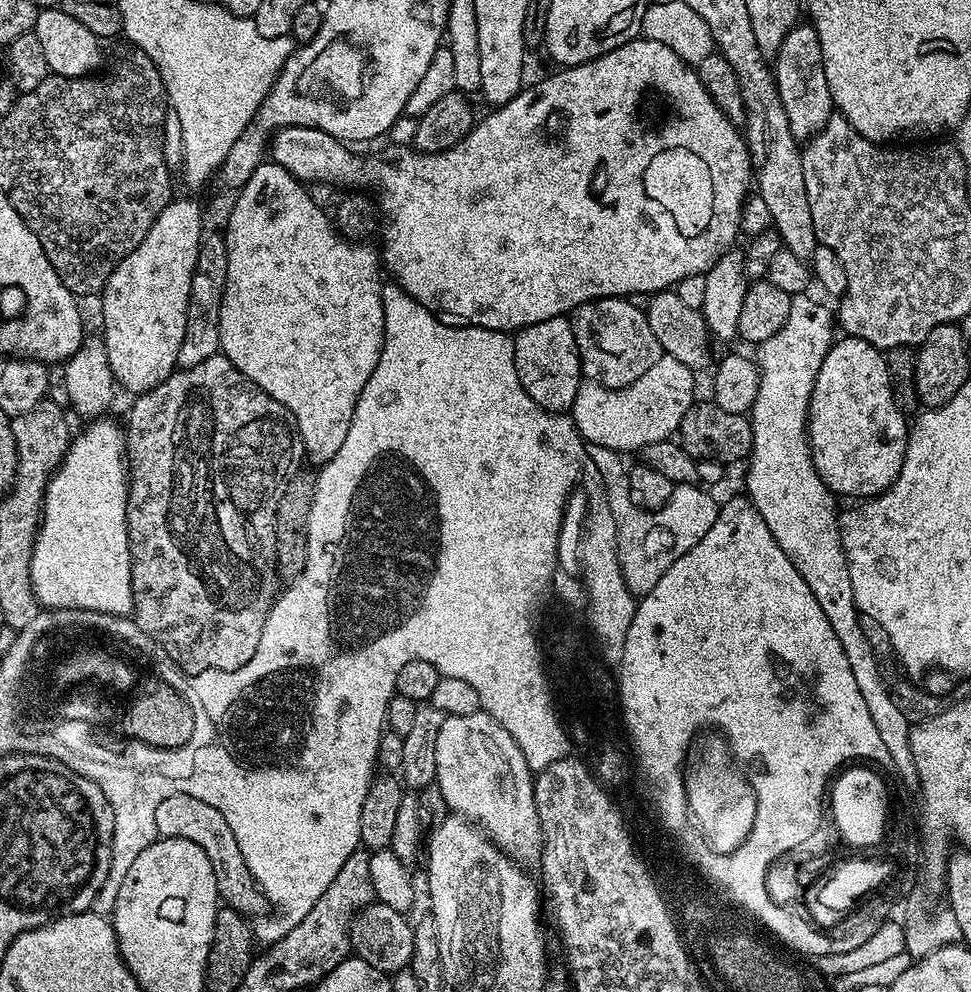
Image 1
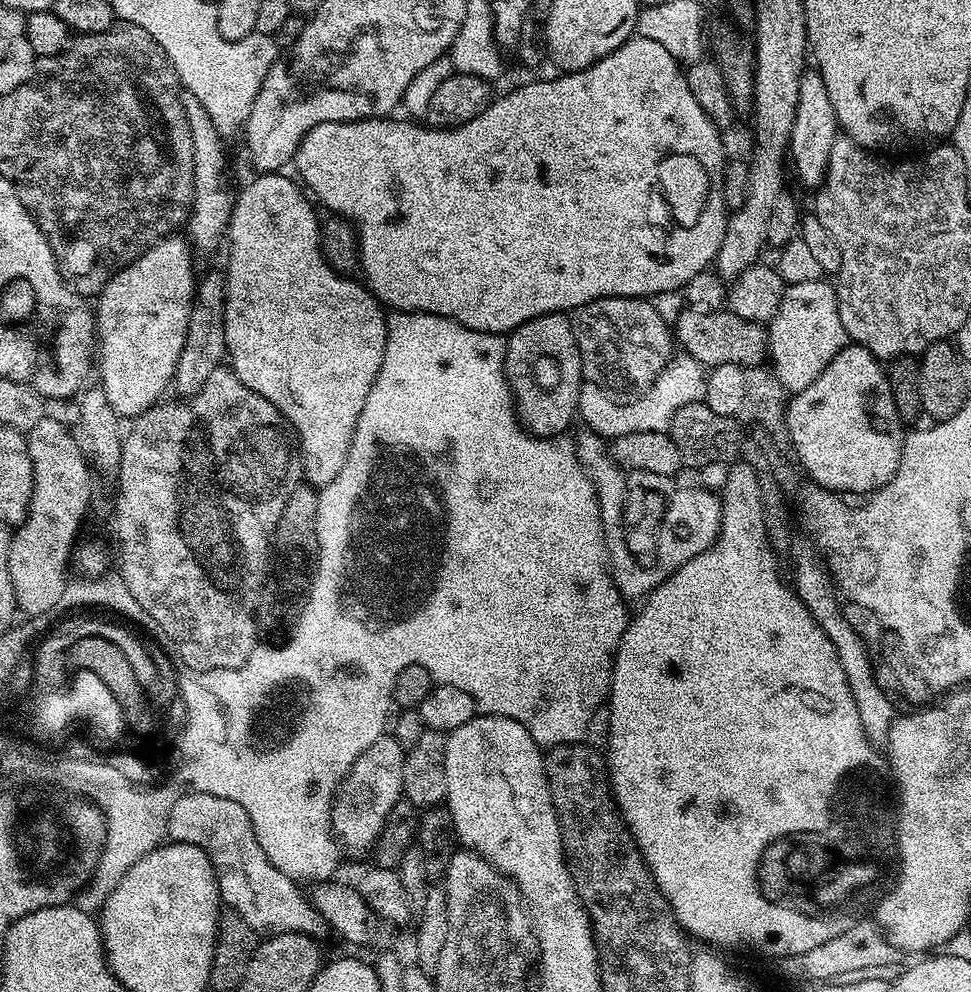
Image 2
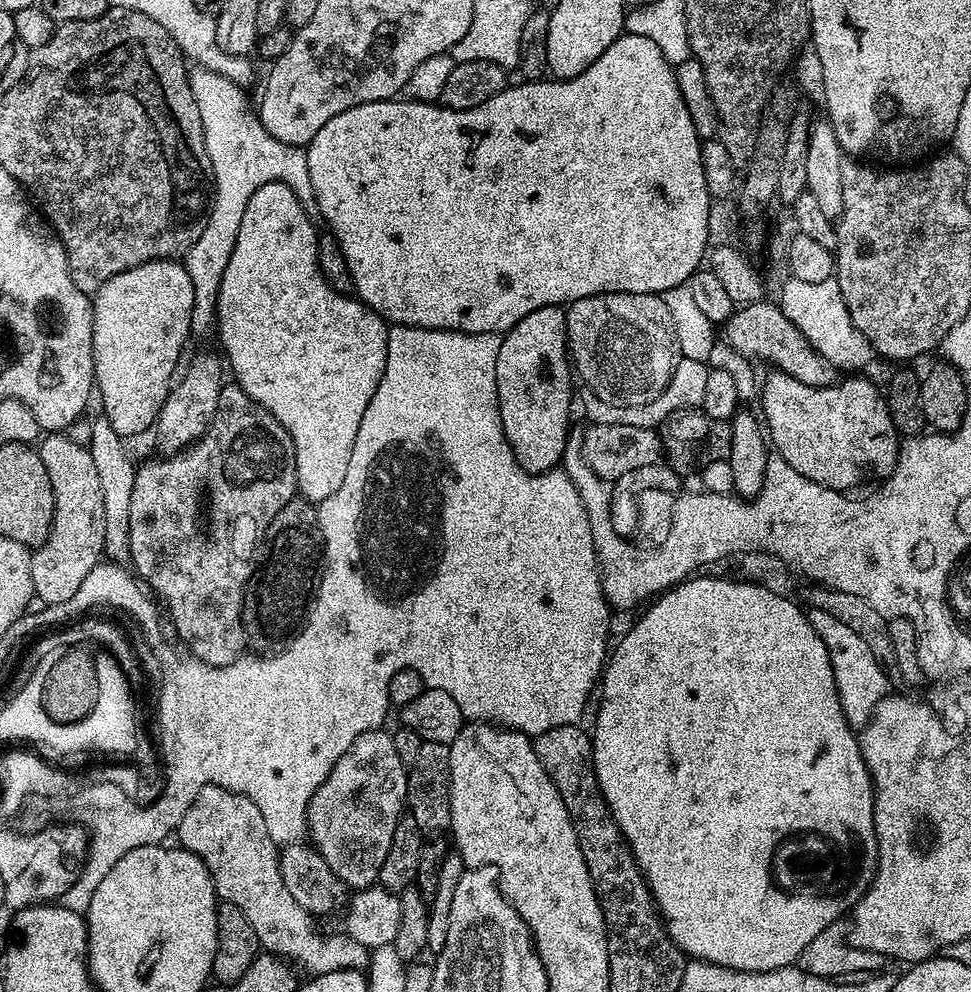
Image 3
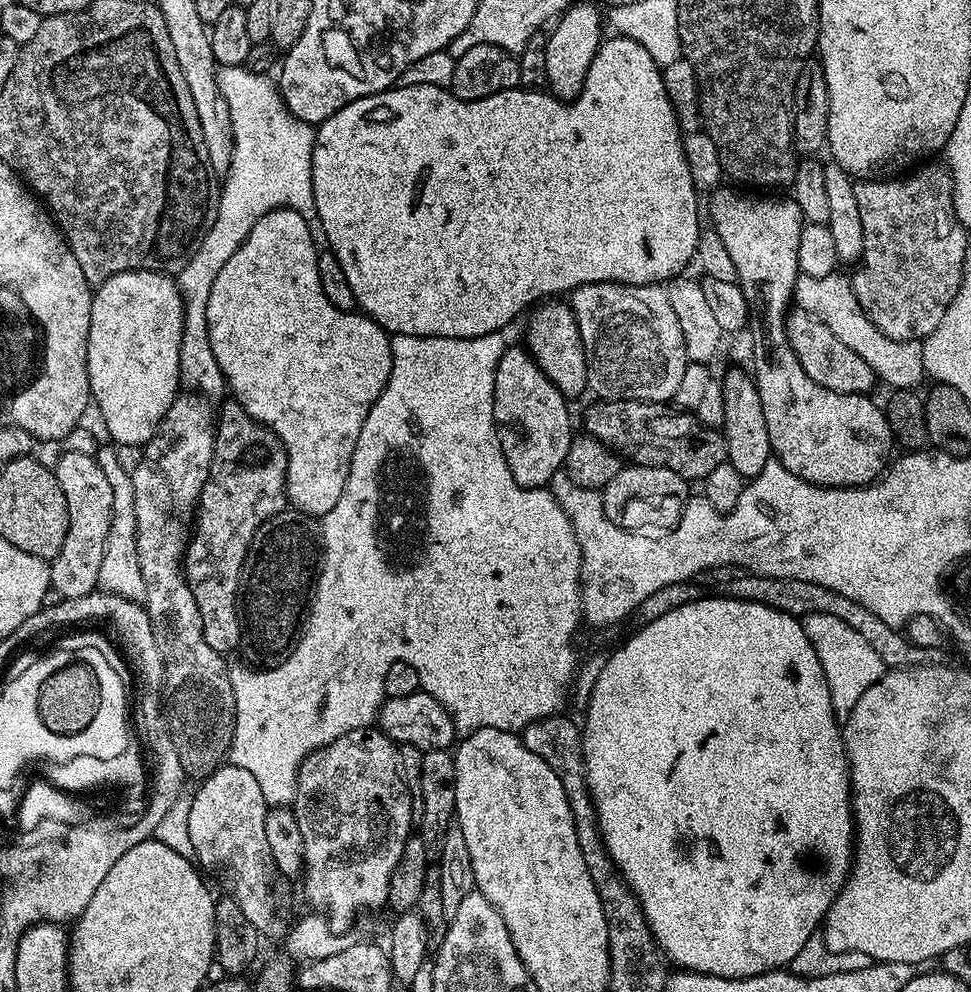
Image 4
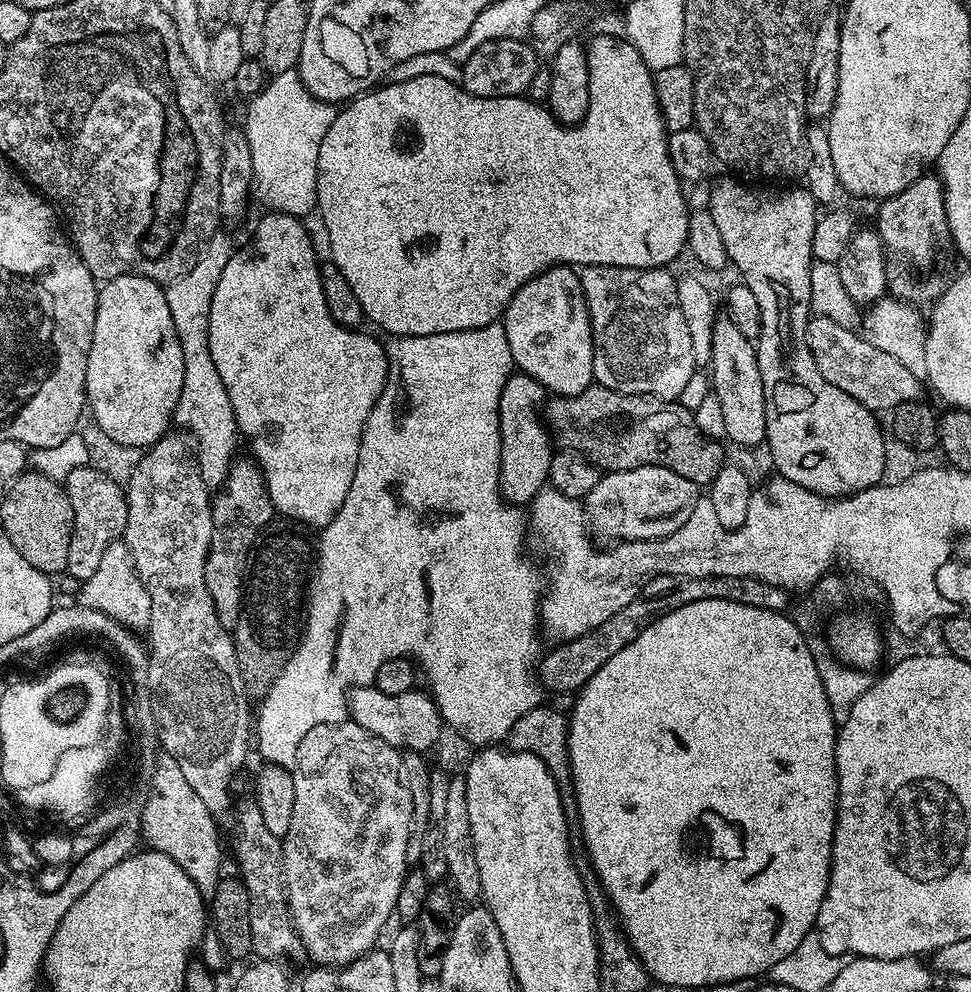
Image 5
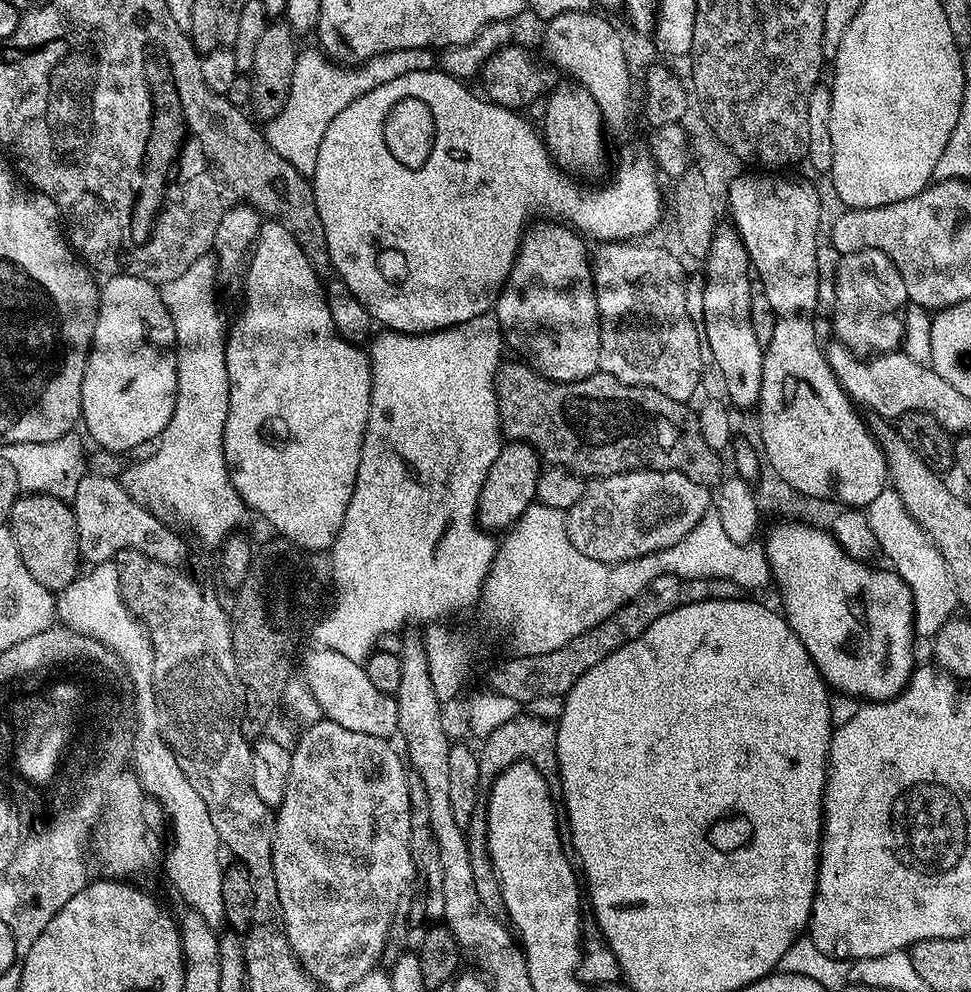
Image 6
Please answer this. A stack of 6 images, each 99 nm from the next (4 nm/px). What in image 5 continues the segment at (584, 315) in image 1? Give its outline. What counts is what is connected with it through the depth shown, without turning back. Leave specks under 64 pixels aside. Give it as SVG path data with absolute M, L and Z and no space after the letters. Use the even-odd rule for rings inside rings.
M667 267L579 269L593 334L593 378L599 387L672 402L698 371L690 329L678 304L677 277L668 271Z

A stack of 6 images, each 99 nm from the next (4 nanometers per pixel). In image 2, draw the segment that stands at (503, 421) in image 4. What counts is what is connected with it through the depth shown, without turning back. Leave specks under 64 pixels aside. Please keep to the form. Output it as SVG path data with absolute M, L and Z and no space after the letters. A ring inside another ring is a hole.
M563 312L542 314L522 326L518 326L506 336L506 354L504 355L504 377L508 379L508 388L512 391L512 403L516 406L516 415L520 423L534 436L562 436L569 431L572 420L577 419L578 390L582 383L580 355L574 342L572 321Z

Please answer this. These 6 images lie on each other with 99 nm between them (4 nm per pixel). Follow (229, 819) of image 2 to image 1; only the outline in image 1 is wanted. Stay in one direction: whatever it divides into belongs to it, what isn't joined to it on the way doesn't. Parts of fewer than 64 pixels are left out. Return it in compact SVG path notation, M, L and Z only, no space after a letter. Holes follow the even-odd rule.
M176 793L158 805L154 822L158 825L158 837L186 838L186 842L194 842L194 846L202 846L202 850L206 850L206 858L210 858L210 866L214 866L214 878L221 901L227 907L243 912L248 918L259 917L265 911L262 893L246 866L246 858L242 858L242 850L238 850L238 842L234 842L234 830L230 830L226 818L222 818L218 809L189 794Z

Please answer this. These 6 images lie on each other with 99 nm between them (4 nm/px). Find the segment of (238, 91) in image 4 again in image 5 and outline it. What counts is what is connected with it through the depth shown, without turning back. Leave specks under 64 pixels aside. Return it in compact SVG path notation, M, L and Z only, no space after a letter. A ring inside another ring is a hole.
M296 68L275 73L264 89L251 97L249 104L252 105L242 134L250 146L255 203L257 200L265 204L265 209L284 212L287 216L308 218L311 212L313 215L317 211L318 150L337 109L327 100L311 96ZM218 230L208 238L208 244L201 252L198 262L182 278L174 278L163 285L166 306L170 306L170 318L174 318L174 330L178 330L178 342L182 346L182 394L174 417L175 423L185 433L194 435L194 451L200 466L202 478L209 489L216 490L228 477L238 441L238 429L234 418L234 406L230 406L230 394L222 386L222 378L214 366L210 355L210 304L214 302L214 292L218 290L218 280L226 262L232 256L234 244L228 241L224 230Z

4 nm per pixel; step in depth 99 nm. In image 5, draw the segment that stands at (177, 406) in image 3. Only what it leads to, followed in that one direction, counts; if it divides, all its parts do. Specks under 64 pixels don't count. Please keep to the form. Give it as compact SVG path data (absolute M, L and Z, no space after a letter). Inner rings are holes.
M169 431L141 456L144 457L137 462L128 484L126 480L128 521L122 539L140 580L150 594L150 626L146 629L150 641L146 691L156 719L159 747L178 762L186 782L190 782L190 787L196 791L198 798L202 798L205 806L214 814L220 814L231 806L232 796L228 787L248 760L254 712L248 709L250 696L244 686L240 664L236 661L233 633L221 626L210 590L206 590L204 563L212 541L210 489L200 473L193 441L183 431Z

